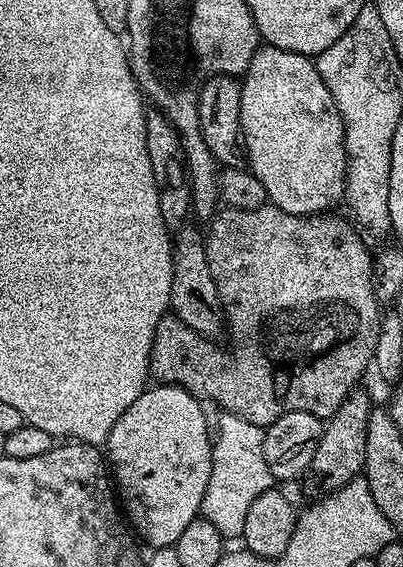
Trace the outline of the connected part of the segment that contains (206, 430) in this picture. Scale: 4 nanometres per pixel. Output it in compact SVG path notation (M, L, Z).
M150 385L140 393L140 397L136 397L136 401L132 401L132 405L128 405L128 409L124 409L124 413L120 413L120 421L116 421L116 425L112 425L112 433L108 433L106 438L104 455L112 468L112 479L116 484L117 498L120 500L123 512L127 515L129 524L133 527L135 534L140 539L142 537L151 548L175 546L180 535L184 533L193 519L197 518L201 510L204 501L204 489L208 485L208 477L212 473L212 457L214 456L212 427L211 424L210 427L206 424L205 409L207 410L203 400L196 398L192 393L188 393L183 387Z

